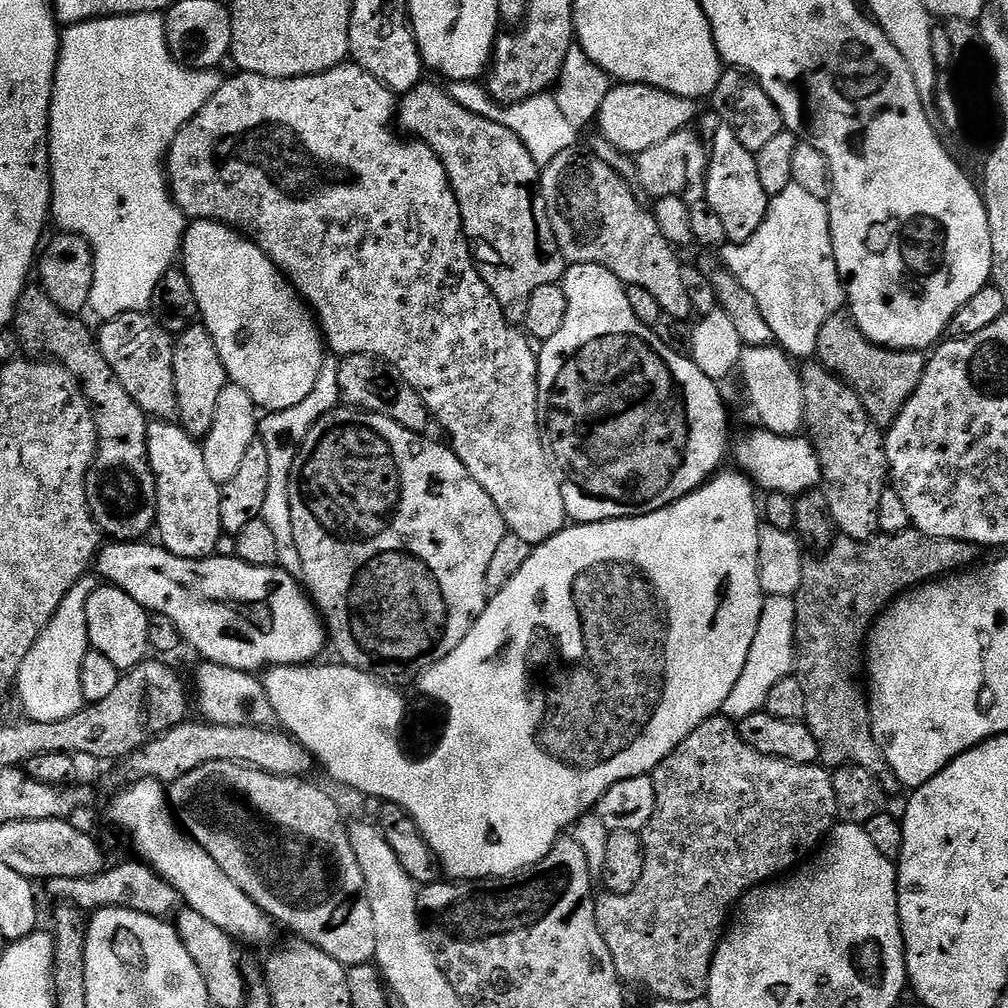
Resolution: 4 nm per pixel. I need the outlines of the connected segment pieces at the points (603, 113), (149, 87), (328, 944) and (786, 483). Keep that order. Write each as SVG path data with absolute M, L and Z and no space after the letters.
M617 83L602 102L598 125L605 141L621 154L639 154L666 142L670 134L678 134L689 127L696 116L697 101L658 90L649 84Z
M139 12L129 16L101 16L95 20L87 20L81 24L70 24L63 29L60 38L60 53L56 63L56 73L52 83L52 101L48 115L48 157L52 171L52 207L51 219L56 220L60 232L72 232L81 236L92 248L94 258L94 286L88 299L91 311L100 315L101 321L112 320L127 312L143 312L151 305L154 286L158 286L158 278L166 274L173 267L175 258L182 248L186 217L180 207L172 201L172 194L168 186L166 175L166 161L168 151L174 138L210 102L212 95L218 91L222 83L216 68L184 68L170 54L166 42L164 16L155 12Z
M206 762L204 766L198 766L196 770L190 770L182 778L178 778L167 789L168 799L183 831L196 841L214 862L218 862L218 870L226 873L226 878L238 886L238 890L246 893L260 909L272 917L277 925L285 924L299 939L318 946L318 950L326 950L330 958L334 958L350 969L359 964L370 964L376 959L376 939L374 938L374 910L370 910L370 898L364 893L364 879L362 878L362 866L358 866L358 858L354 858L354 846L350 846L348 837L348 824L336 805L336 800L324 788L311 784L311 779L298 776L275 776L266 774L257 768L251 768L249 764L238 762Z
M755 431L740 444L738 468L750 477L757 489L765 493L781 492L795 498L803 492L811 492L821 487L818 454L807 435L779 436L773 432Z

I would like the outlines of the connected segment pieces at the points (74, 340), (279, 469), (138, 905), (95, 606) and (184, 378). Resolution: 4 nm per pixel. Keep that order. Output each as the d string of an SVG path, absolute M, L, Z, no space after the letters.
M29 286L18 298L14 330L25 353L35 354L64 364L80 384L84 397L92 405L98 443L92 468L88 472L88 505L96 525L105 537L116 542L140 542L156 527L156 479L148 461L146 430L149 417L126 394L126 386L118 382L118 374L110 370L110 362L102 358L98 336L80 321L79 315L63 312L50 302L39 286Z
M325 359L322 370L318 374L318 382L314 382L314 390L298 402L298 406L290 406L290 410L278 410L261 415L258 420L258 438L266 446L266 455L270 461L270 487L266 489L266 503L262 505L262 519L270 526L278 545L276 564L285 572L299 573L302 558L298 558L298 546L294 546L294 524L290 522L290 470L294 466L294 458L298 458L298 450L310 434L312 427L327 412L332 412L341 403L338 390L338 366L340 360Z
M132 858L129 864L118 865L117 868L105 867L97 876L54 878L47 881L46 888L53 896L53 901L72 904L76 908L81 908L86 914L97 912L99 908L129 908L138 914L168 918L182 904L180 892L148 864L136 858Z
M97 586L94 594L90 594L90 602L86 602L86 630L91 651L106 654L114 666L127 670L138 666L149 655L148 618L150 613L130 594L120 588Z
M202 322L192 324L174 340L174 390L178 394L178 423L191 436L202 438L214 424L218 397L229 384L228 372L222 366L218 346Z

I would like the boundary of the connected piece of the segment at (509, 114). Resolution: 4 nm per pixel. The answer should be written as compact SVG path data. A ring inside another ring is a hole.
M453 80L447 85L446 91L449 96L454 98L454 102L466 106L466 110L485 116L487 120L496 120L502 126L514 130L514 134L518 134L518 138L522 138L526 150L530 150L530 158L534 158L536 164L543 166L554 162L554 158L558 158L558 154L562 154L562 150L577 147L578 133L574 130L574 126L569 125L551 91L531 96L517 104L505 105L499 104L488 93L488 89L483 83L474 80Z

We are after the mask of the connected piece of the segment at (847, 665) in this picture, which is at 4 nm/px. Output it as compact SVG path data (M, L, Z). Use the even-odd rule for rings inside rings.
M915 530L885 536L877 534L870 540L851 540L837 535L832 547L816 560L809 559L802 570L802 586L798 586L796 602L796 663L794 674L802 682L806 693L806 714L803 723L808 725L814 742L818 742L819 763L829 770L842 766L862 766L870 774L880 777L885 793L898 788L896 776L888 767L888 759L872 733L872 709L866 691L866 641L877 618L897 596L919 586L971 569L982 555L981 549L961 540L935 540Z

